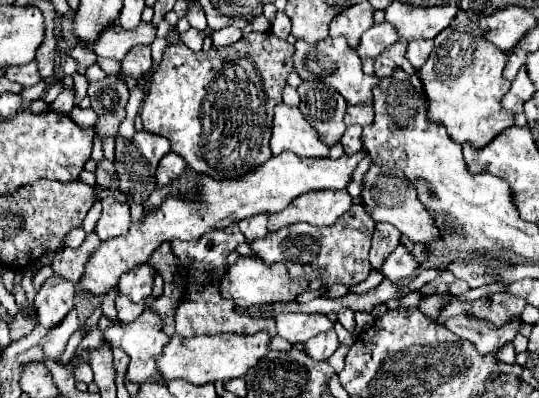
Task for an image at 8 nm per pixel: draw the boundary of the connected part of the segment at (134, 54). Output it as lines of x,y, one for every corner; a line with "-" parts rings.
134,46
126,58
120,62
120,80
124,78
134,78
140,80
152,66
152,56
150,56
150,46

